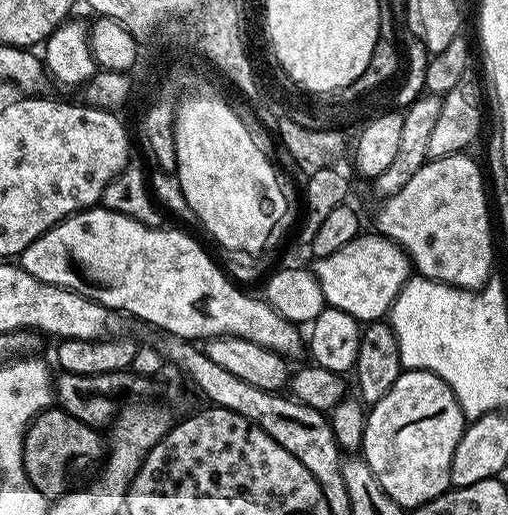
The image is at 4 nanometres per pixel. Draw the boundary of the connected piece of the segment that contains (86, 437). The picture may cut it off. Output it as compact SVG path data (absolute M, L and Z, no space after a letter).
M54 405L48 411L39 412L25 430L23 465L31 485L39 489L46 499L60 499L74 490L77 478L88 467L96 468L103 459L103 435L96 427L88 427L83 421L71 417L71 413Z

